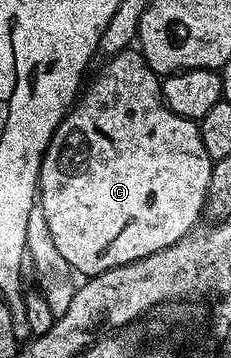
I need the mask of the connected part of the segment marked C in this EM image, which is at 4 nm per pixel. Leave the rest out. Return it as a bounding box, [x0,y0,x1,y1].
[38,51,215,278]

